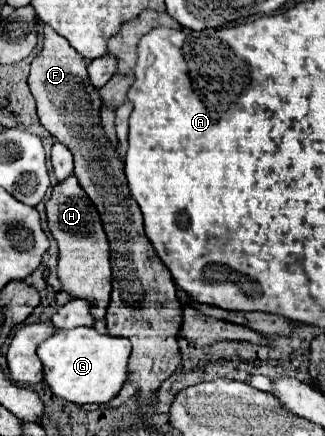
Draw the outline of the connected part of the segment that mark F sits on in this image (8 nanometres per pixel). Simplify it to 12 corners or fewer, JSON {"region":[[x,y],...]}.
{"region":[[45,26],[29,88],[101,214],[105,320],[147,406],[181,362],[183,306],[145,236],[85,58]]}

